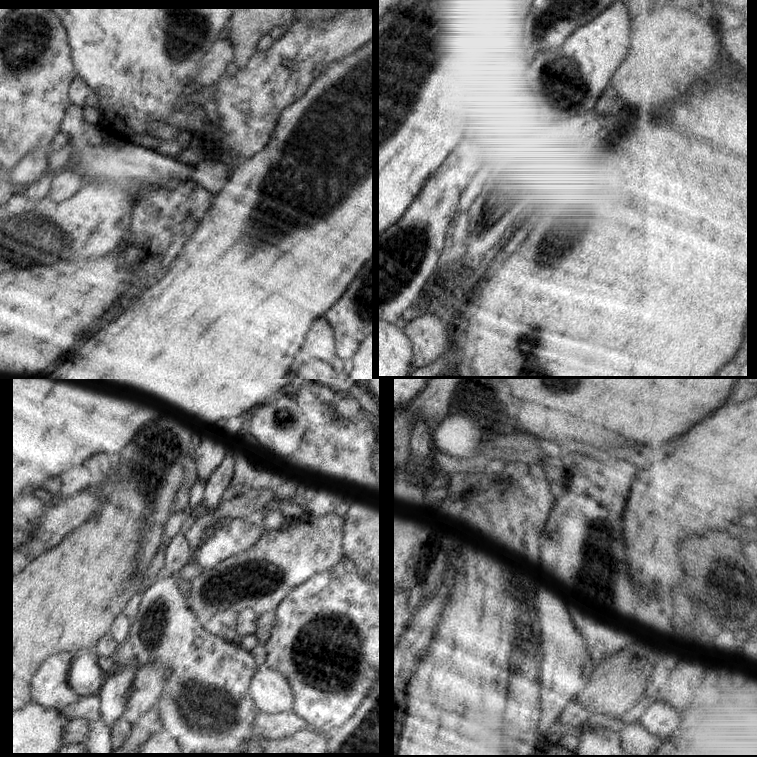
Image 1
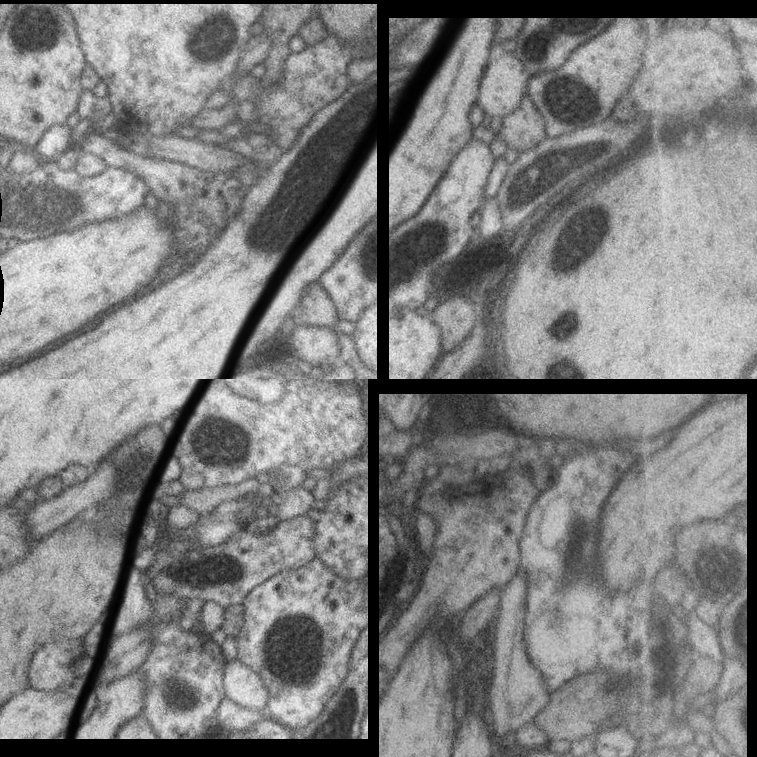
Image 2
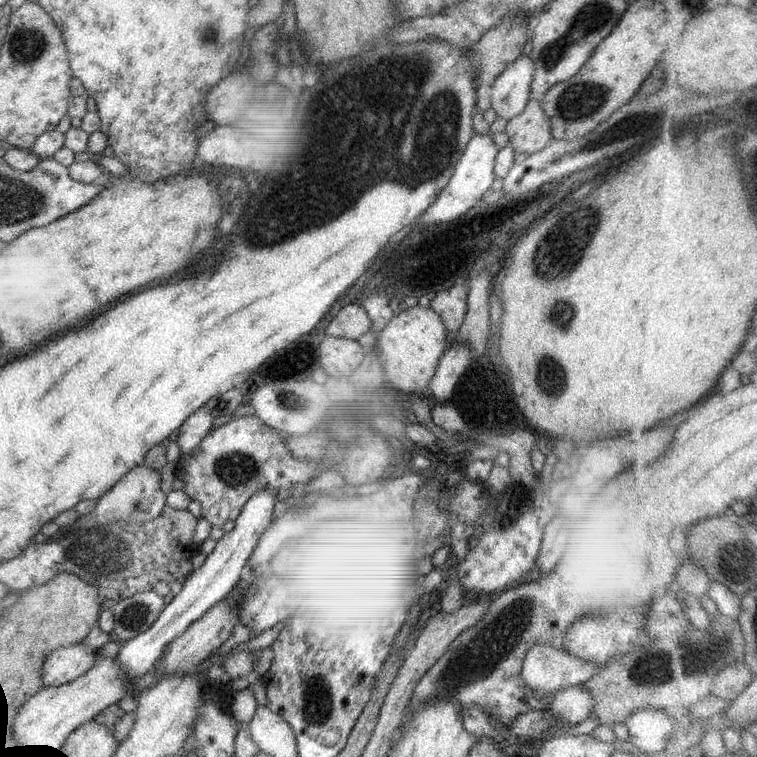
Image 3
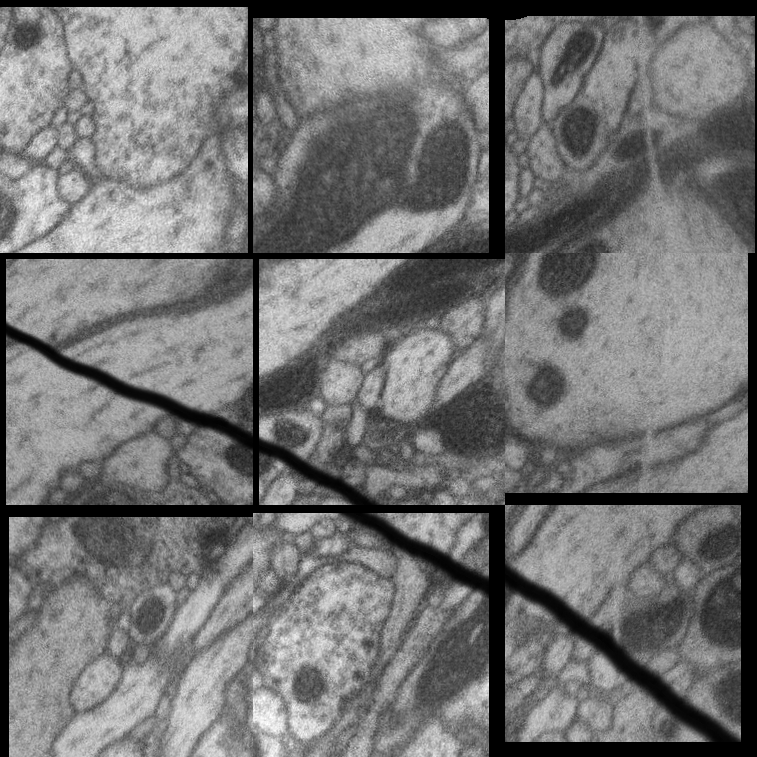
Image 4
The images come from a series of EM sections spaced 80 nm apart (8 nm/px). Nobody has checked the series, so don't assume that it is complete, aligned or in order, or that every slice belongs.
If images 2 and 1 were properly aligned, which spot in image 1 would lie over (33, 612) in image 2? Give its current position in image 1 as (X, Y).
(48, 619)

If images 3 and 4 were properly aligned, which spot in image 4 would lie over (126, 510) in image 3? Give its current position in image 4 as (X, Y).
(130, 478)

